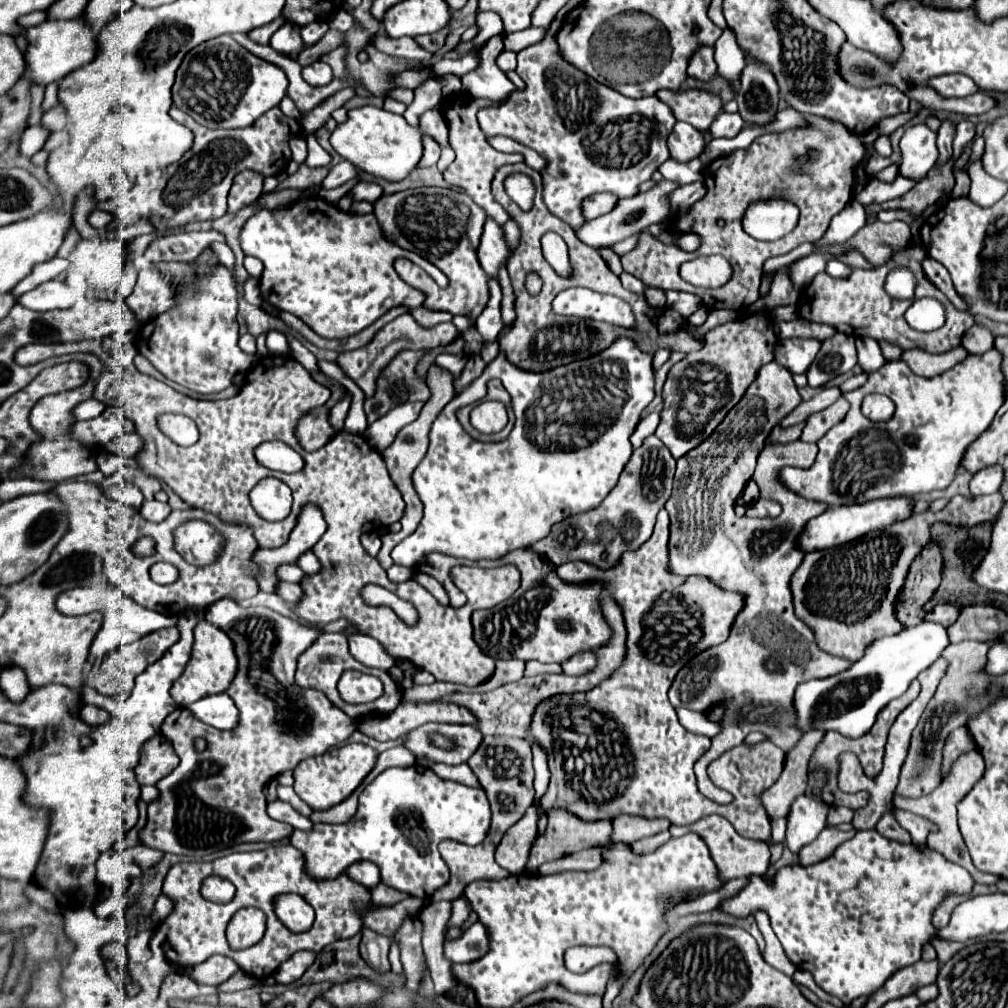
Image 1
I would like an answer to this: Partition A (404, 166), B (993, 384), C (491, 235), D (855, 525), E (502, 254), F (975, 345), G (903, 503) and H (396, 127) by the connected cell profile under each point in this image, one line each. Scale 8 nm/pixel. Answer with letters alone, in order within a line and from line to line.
A H
B
C E
D G
F

